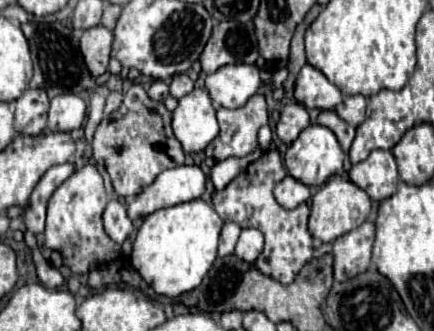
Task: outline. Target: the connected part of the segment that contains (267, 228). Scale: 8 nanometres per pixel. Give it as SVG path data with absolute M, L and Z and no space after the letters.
M269 151L261 159L249 163L225 189L211 193L213 207L223 221L233 221L243 229L259 229L265 235L265 251L257 257L255 267L279 283L291 283L299 269L313 257L313 237L307 229L309 207L303 203L297 209L287 211L279 207L273 197L273 187L285 175L287 171L279 153Z

